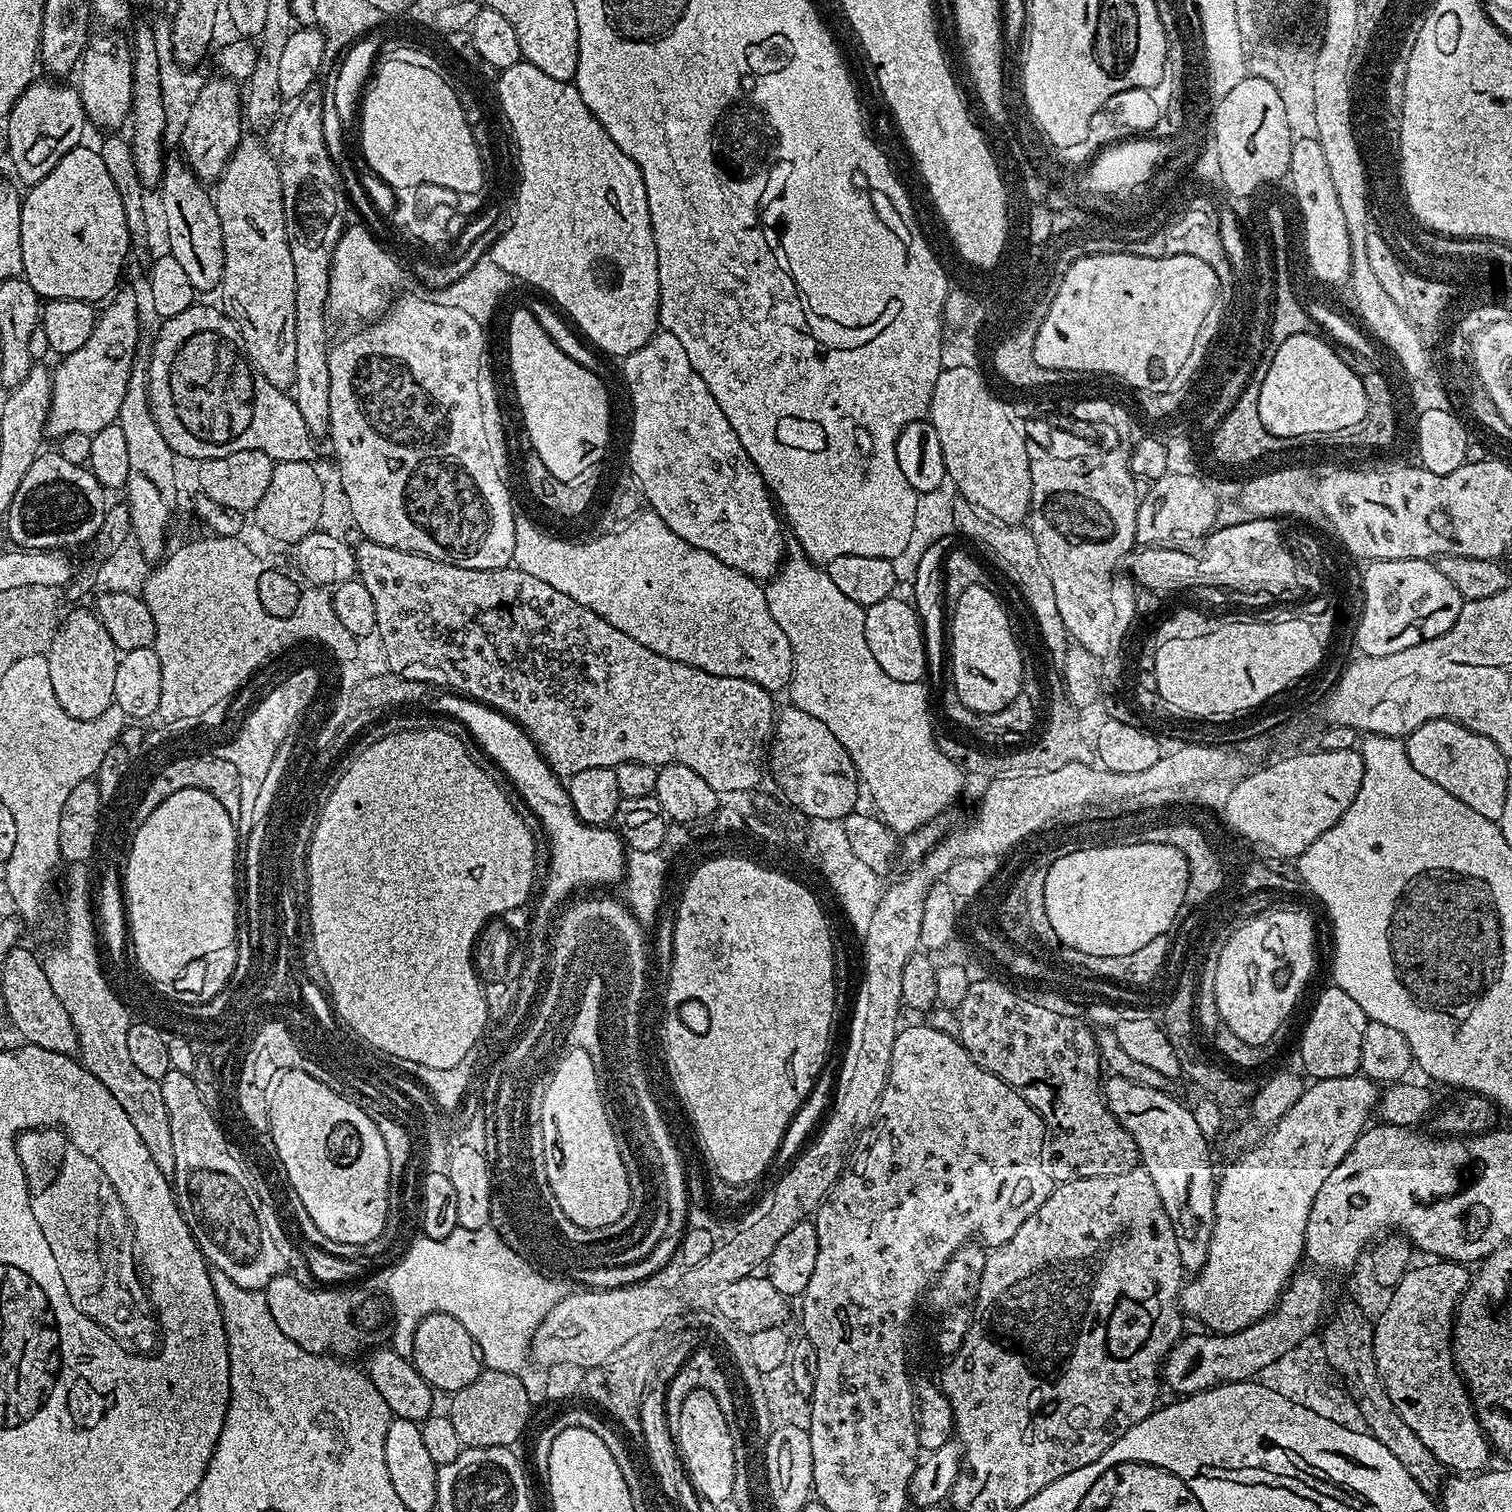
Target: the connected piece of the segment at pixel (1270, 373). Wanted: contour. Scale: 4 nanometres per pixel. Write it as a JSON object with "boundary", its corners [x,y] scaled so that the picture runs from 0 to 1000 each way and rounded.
{"boundary":[[[866,220],[857,221],[854,224],[851,224],[851,226],[848,226],[848,229],[845,229],[845,231],[841,233],[839,239],[839,245],[837,247],[837,252],[835,253],[834,261],[832,261],[832,274],[835,274],[835,279],[839,280],[839,283],[845,285],[858,285],[858,284],[876,284],[876,284],[890,284],[890,282],[899,281],[900,277],[903,274],[903,258],[901,258],[901,253],[899,249],[896,247],[896,245],[893,245],[891,237],[888,235],[886,235],[881,228],[878,224],[874,224],[872,222],[868,222]]]}

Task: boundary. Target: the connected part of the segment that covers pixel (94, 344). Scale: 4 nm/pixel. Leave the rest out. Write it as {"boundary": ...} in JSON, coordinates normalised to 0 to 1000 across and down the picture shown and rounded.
{"boundary":[[[81,192],[77,192],[75,198],[69,200],[68,204],[54,231],[49,231],[39,239],[40,241],[38,243],[34,244],[34,263],[30,284],[32,289],[49,287],[49,284],[62,286],[67,284],[67,282],[77,280],[81,271],[81,263],[83,263],[83,255],[91,240],[93,204],[90,202],[89,194]]]}

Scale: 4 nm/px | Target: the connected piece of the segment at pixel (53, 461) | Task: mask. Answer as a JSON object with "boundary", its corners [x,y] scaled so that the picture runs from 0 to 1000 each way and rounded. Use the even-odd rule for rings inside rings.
{"boundary":[[[36,298],[27,298],[17,312],[17,315],[13,319],[12,325],[9,327],[9,332],[7,333],[4,339],[5,344],[5,354],[11,363],[39,363],[47,364],[58,360],[63,356],[63,352],[67,347],[70,337],[70,323],[62,316],[62,313],[55,307],[44,306],[40,300]]]}

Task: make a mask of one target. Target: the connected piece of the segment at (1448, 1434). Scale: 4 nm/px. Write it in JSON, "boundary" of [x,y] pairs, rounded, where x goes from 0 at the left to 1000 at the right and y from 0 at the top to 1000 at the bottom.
{"boundary":[[[944,835],[947,836],[942,836],[940,839],[937,837],[932,838],[931,841],[920,853],[919,857],[921,860],[915,865],[915,868],[911,873],[909,873],[907,879],[907,890],[909,890],[909,901],[911,909],[914,911],[914,914],[917,917],[917,922],[919,925],[919,927],[922,930],[922,933],[925,933],[925,935],[927,938],[927,940],[930,940],[930,943],[933,943],[933,946],[935,946],[935,948],[938,948],[938,952],[940,953],[940,956],[943,956],[943,959],[946,959],[946,962],[948,962],[948,964],[952,968],[954,968],[956,972],[960,975],[976,975],[982,970],[981,968],[984,966],[984,958],[985,960],[985,952],[981,944],[979,944],[979,938],[976,937],[976,933],[974,931],[974,924],[970,920],[970,916],[960,899],[960,879],[963,872],[963,863],[966,861],[966,858],[968,856],[972,849],[972,841],[968,836],[962,835]]]}

